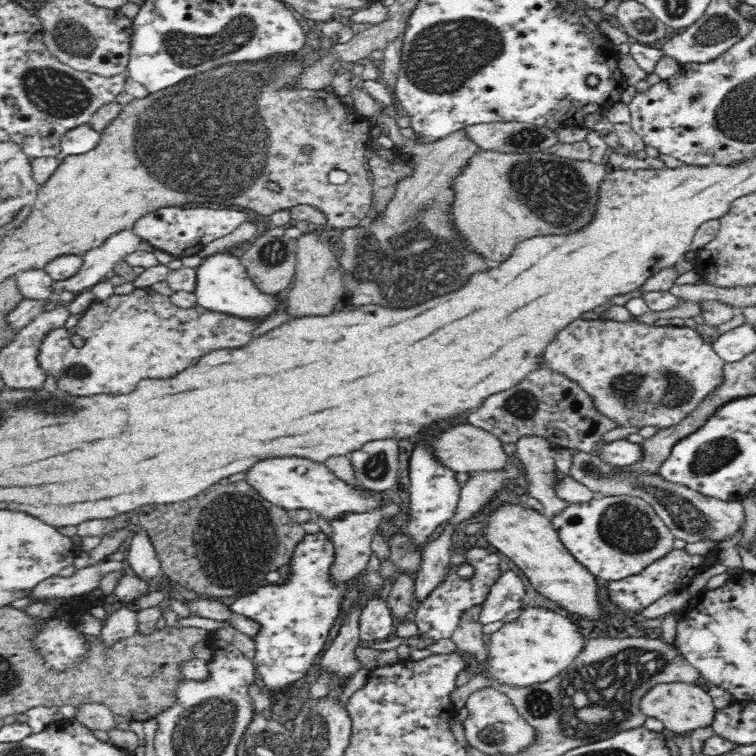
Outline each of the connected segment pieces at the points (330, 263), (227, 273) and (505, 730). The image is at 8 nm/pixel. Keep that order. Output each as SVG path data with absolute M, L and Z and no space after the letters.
M321 229L304 232L296 240L296 274L292 289L287 294L286 311L294 318L307 316L328 316L344 298L344 284L341 280L339 261L332 250L322 241Z
M214 254L204 258L196 269L197 283L193 293L197 296L197 304L202 308L231 317L258 321L258 324L280 312L279 304L282 299L276 293L266 294L254 284L238 254Z
M486 686L469 694L465 711L468 711L467 719L463 721L465 737L474 748L487 755L496 752L514 754L534 742L535 728L522 719L508 695L494 687Z

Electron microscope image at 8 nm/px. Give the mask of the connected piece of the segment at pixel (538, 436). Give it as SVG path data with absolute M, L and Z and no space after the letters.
M541 433L522 435L516 442L518 459L526 473L527 492L530 497L542 503L542 514L552 520L558 514L564 514L570 503L560 499L552 487L555 480L555 457L557 448L552 447L546 436Z

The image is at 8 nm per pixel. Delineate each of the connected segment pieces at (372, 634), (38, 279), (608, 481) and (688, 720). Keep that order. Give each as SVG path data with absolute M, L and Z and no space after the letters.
M374 596L366 602L360 615L360 638L365 641L376 641L378 638L394 637L395 627L391 610L387 602Z
M27 270L15 274L16 287L24 299L36 301L58 301L53 289L53 278L44 270Z
M579 451L572 456L569 475L574 481L582 483L598 497L632 496L648 502L662 518L666 526L686 543L711 539L716 543L729 540L744 520L744 508L740 501L724 501L705 496L677 482L662 479L659 473L638 473L628 467L618 467L602 461L596 452Z
M683 682L662 683L653 686L640 701L640 711L646 717L663 722L665 731L669 735L687 736L693 730L710 726L716 718L716 707L706 691L695 684Z

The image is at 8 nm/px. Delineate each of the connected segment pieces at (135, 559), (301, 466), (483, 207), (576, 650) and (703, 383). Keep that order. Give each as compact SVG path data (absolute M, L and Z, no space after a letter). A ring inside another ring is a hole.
M143 528L135 529L132 541L126 549L126 561L141 580L151 580L160 574L161 562L151 538Z
M270 458L258 462L248 470L246 480L274 506L292 510L308 510L331 522L348 514L366 514L382 508L384 498L376 490L368 490L361 485L352 486L334 475L329 468L318 462L308 462L306 458Z
M484 150L472 154L465 166L460 166L456 178L452 180L454 206L450 208L454 228L462 236L466 248L480 254L488 260L508 258L512 248L532 236L540 234L570 234L586 226L594 214L594 206L598 200L598 186L609 171L606 162L594 163L588 160L567 159L547 151L534 152L498 152ZM530 196L530 204L524 200Z
M526 608L515 620L492 633L487 645L489 659L485 668L489 676L500 684L530 686L546 682L566 670L584 650L586 640L572 620L548 608Z
M578 319L571 322L570 325L562 329L555 337L549 346L546 347L546 352L543 356L543 366L548 366L552 370L557 370L565 374L568 378L580 383L580 386L594 399L594 404L602 414L608 418L613 418L618 424L623 427L643 427L654 426L659 429L664 429L668 426L674 426L688 416L694 409L698 408L700 402L704 401L714 389L717 389L724 382L724 365L726 364L723 358L718 356L718 353L713 349L710 343L704 342L704 339L692 328L679 326L655 326L646 323L638 323L636 321L616 322L615 320L598 319Z

